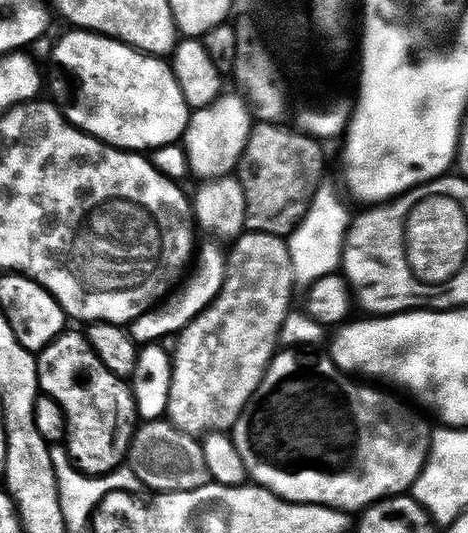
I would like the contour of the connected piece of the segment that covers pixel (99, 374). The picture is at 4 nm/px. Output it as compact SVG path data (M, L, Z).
M63 331L53 343L37 354L38 384L45 396L51 397L66 416L66 432L68 434L68 457L74 461L91 478L105 477L123 468L130 452L130 444L134 438L134 430L139 424L138 408L134 405L134 395L123 378L112 375L104 363L100 363L100 355L90 346L89 336L85 332L70 333Z

